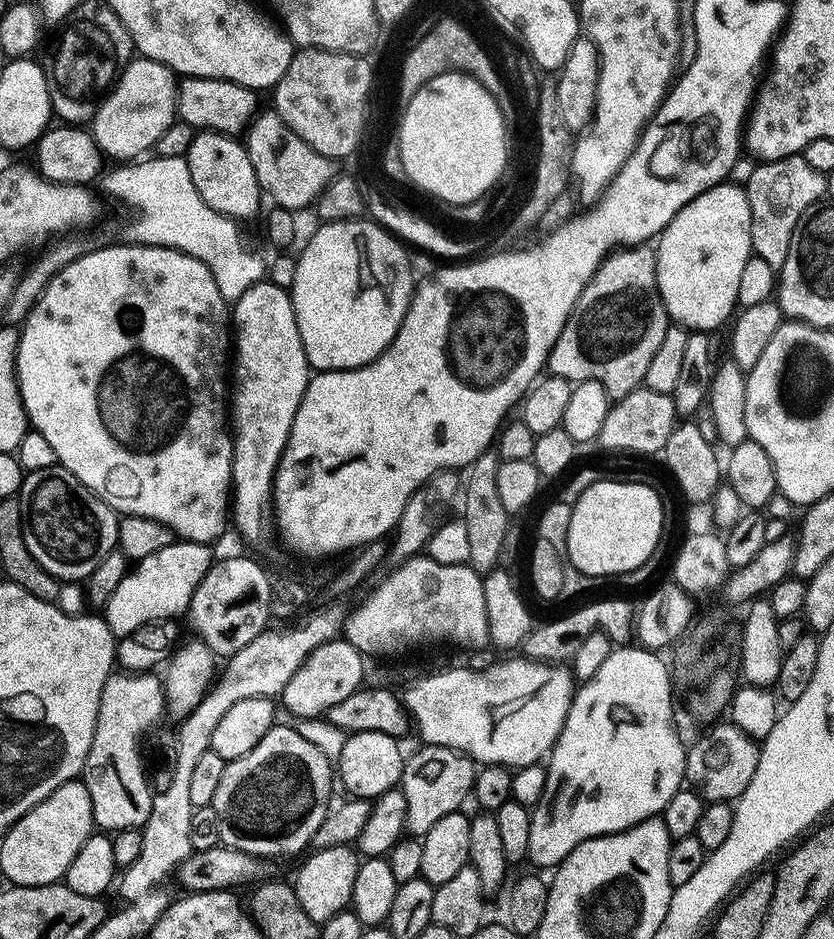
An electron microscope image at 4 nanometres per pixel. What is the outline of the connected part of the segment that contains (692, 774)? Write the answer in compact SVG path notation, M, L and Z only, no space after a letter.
M731 722L715 725L696 745L687 749L684 775L691 791L697 792L708 804L732 804L738 802L750 790L754 774L758 774L761 745L752 740Z

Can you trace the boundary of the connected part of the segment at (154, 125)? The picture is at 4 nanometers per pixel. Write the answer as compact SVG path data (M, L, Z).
M143 58L133 59L130 67L117 80L115 88L105 97L90 128L105 157L118 160L116 162L132 162L147 155L148 150L153 151L178 120L178 92L179 81L173 70L156 61Z

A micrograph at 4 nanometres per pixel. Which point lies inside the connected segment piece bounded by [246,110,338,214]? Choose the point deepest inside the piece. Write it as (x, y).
(295, 175)

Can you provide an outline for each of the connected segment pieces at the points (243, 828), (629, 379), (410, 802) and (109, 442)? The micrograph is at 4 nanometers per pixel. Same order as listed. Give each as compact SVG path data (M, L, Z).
M272 728L270 734L266 734L266 738L262 738L262 742L258 742L258 746L254 746L254 750L250 750L250 754L246 754L246 758L238 758L231 761L227 765L225 774L222 775L222 782L219 783L215 808L218 810L218 818L222 818L222 845L226 848L239 848L240 851L250 854L251 856L259 856L260 859L269 862L277 862L276 860L288 860L291 856L303 857L307 848L313 847L318 830L322 830L322 822L326 822L328 813L333 807L332 804L332 780L334 784L334 764L328 760L322 749L314 746L313 742L308 742L307 738L296 733L293 729Z
M629 246L617 250L600 265L582 298L578 298L572 317L566 322L550 354L547 371L558 378L566 378L574 386L586 382L601 383L613 401L624 400L630 393L644 387L646 370L650 370L650 362L654 362L654 354L658 354L662 347L669 327L668 311L658 290L656 248Z
M429 745L411 755L405 761L400 787L406 794L407 833L414 838L426 837L442 818L461 811L473 793L477 773L474 760L454 749Z
M121 243L120 248L105 246L96 253L86 254L84 258L78 258L70 266L58 272L57 276L50 282L41 300L34 306L32 313L22 324L20 332L20 349L16 355L16 376L20 379L20 393L22 402L28 411L29 425L35 431L41 432L54 446L54 454L58 454L60 459L59 467L70 470L70 474L75 476L89 488L95 496L101 496L117 514L121 517L137 516L142 519L150 519L156 523L164 524L175 533L181 541L193 544L215 545L215 540L220 540L224 536L224 531L230 528L230 497L233 495L232 487L232 467L234 466L234 446L232 445L234 436L230 431L230 353L234 348L234 316L230 311L230 305L226 298L222 298L222 290L218 290L218 282L214 282L214 274L202 262L198 262L192 256L187 256L185 252L170 250L169 248L147 248L141 244Z

